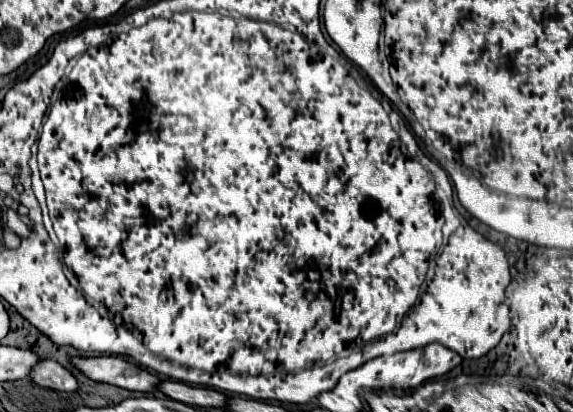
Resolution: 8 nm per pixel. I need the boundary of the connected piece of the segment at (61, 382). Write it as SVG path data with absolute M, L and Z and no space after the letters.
M41 360L35 368L37 370L33 370L31 380L35 380L35 384L39 386L61 392L75 392L79 388L79 380L75 378L75 374L55 360Z

